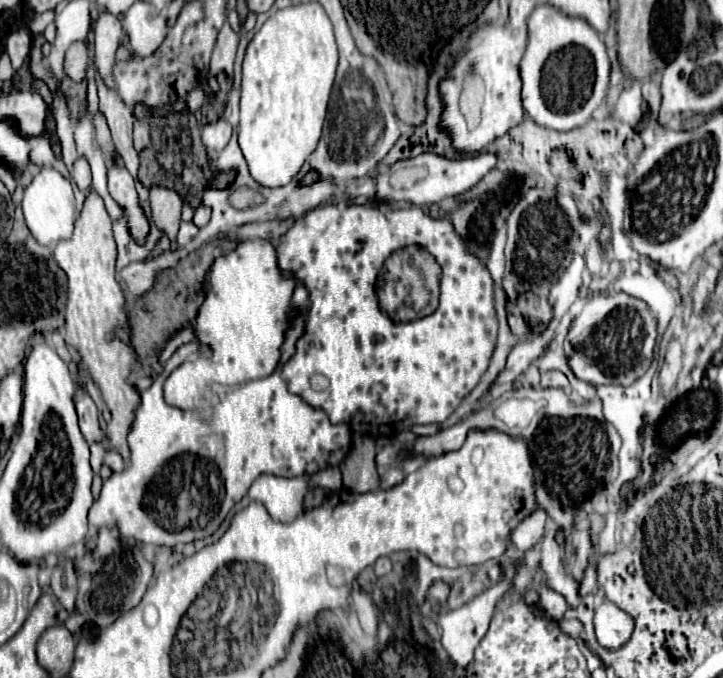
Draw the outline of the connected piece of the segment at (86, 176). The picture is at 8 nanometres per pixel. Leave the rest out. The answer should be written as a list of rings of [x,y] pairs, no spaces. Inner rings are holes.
[[[84,156],[76,158],[74,170],[72,170],[72,178],[74,178],[74,182],[78,184],[80,190],[88,190],[88,188],[90,188],[90,184],[92,184],[92,178],[90,178],[90,164],[88,164],[88,160],[86,160]]]

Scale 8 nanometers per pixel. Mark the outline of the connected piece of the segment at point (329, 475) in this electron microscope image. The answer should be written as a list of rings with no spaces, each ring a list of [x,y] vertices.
[[[328,466],[326,470],[320,470],[309,479],[311,488],[321,487],[328,490],[340,490],[342,488],[342,474],[338,466]]]

